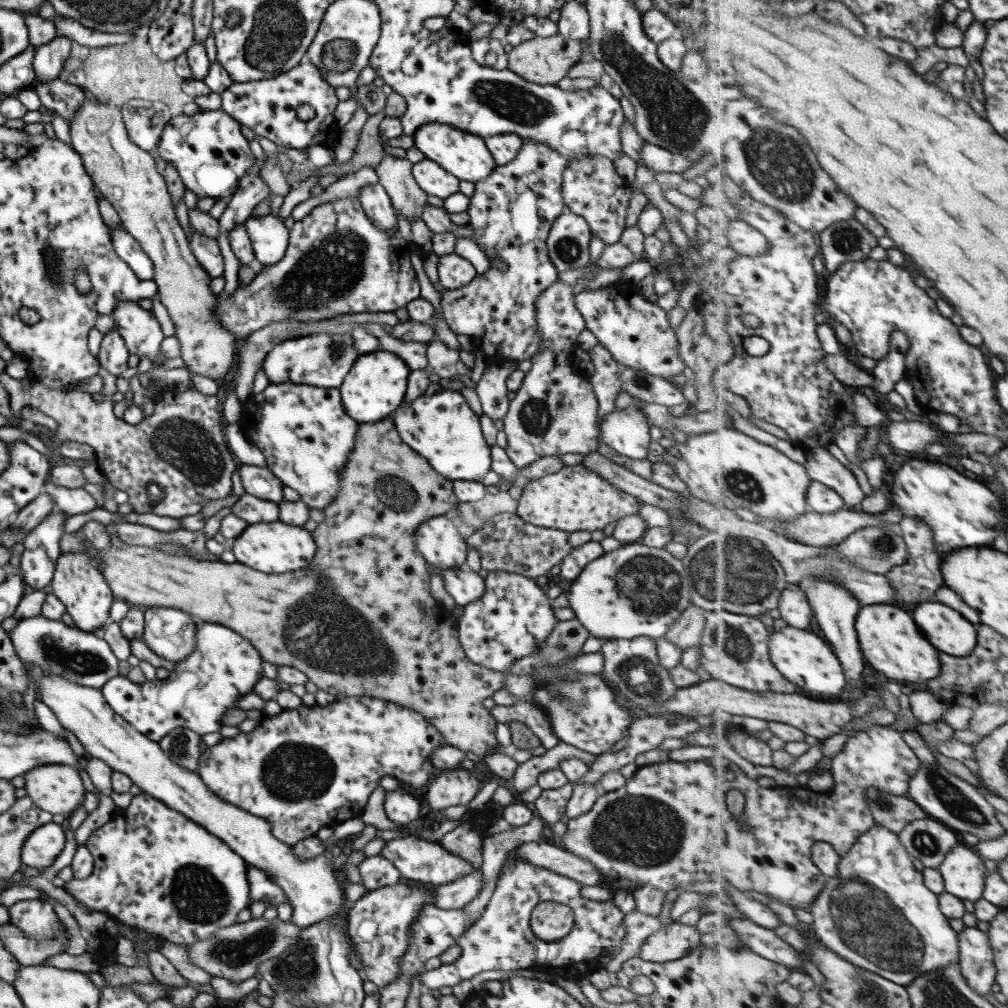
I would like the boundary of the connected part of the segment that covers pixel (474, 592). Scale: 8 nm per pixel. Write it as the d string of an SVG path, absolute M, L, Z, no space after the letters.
M442 570L441 575L445 589L454 598L456 605L467 607L484 596L485 578L472 570Z

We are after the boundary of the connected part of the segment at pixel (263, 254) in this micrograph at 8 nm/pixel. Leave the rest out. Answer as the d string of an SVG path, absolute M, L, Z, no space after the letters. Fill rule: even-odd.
M248 217L244 222L256 258L256 265L277 264L287 250L289 228L280 217Z

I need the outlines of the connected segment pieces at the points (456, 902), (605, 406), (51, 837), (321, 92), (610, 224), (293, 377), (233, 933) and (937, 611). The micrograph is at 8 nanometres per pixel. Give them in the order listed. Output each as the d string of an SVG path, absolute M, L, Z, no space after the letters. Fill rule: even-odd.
M476 869L476 873L470 873L460 877L451 883L436 887L436 906L443 909L462 909L470 903L483 890L481 869Z
M600 342L588 350L588 354L596 368L588 379L594 386L594 394L598 398L597 419L600 425L608 414L619 410L616 407L616 396L623 392L622 381L618 375L620 364Z
M50 821L36 828L24 840L20 854L21 865L36 867L39 871L43 871L56 861L56 857L60 855L64 847L64 824Z
M302 60L296 66L288 69L286 72L268 80L255 80L245 83L232 83L221 96L221 109L228 115L236 119L241 125L244 125L254 131L259 137L270 139L279 148L284 149L304 149L316 145L329 146L334 141L337 133L340 132L340 124L334 120L334 111L336 110L339 98L337 97L334 86L324 80L320 70L316 65L308 60ZM302 104L310 104L315 110L314 118L304 121L298 118L296 110Z
M602 156L583 157L568 164L563 173L561 192L566 211L584 217L596 238L604 244L620 240L626 226L626 217L631 199L631 184L618 176L613 162Z
M350 331L316 333L286 339L277 344L263 360L262 366L272 384L305 384L309 387L340 388L344 377L362 354L354 347Z
M260 917L216 930L208 940L192 942L192 944L184 945L184 947L188 951L190 961L194 965L200 965L206 969L213 977L220 976L220 978L242 982L256 974L259 964L276 958L278 954L281 955L282 952L298 942L300 930L301 928L292 924L291 920L284 921L278 917L266 920Z
M928 602L922 604L916 612L916 622L924 628L932 644L942 652L954 654L956 657L967 658L979 648L979 634L976 626L962 616L962 612L938 604Z

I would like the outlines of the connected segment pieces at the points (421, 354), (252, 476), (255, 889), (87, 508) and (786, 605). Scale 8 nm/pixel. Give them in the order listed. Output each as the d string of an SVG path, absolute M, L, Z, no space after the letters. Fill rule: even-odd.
M365 323L368 332L376 335L380 340L381 349L394 353L401 358L410 370L418 370L428 366L427 348L422 342L411 340L406 342L387 333L383 325L378 323Z
M242 465L238 469L240 469L240 478L246 493L275 503L284 499L284 484L267 466Z
M246 862L248 867L248 883L250 883L250 903L248 908L254 902L266 902L270 906L279 906L282 903L290 903L286 899L284 892L279 888L274 880L270 880L260 868L252 866Z
M49 476L44 483L44 490L54 498L56 509L69 515L84 514L98 508L96 500L84 487L69 489L56 485Z
M789 583L783 592L779 610L782 613L783 620L795 628L808 628L814 622L814 610L808 592L798 586L798 584Z

